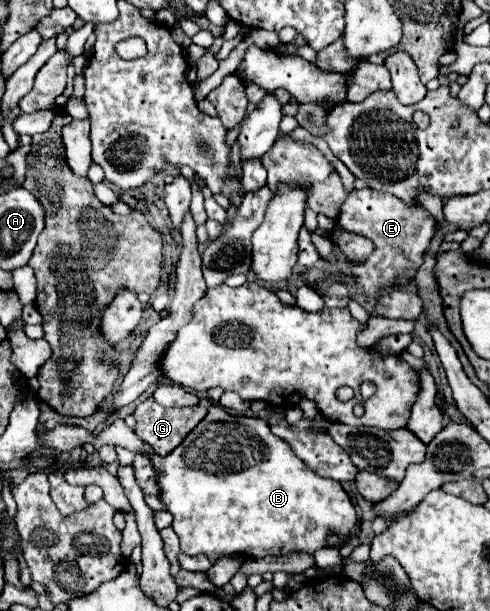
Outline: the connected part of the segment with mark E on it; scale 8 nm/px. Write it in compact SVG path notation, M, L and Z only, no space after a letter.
M373 188L351 190L347 200L341 204L337 224L347 232L367 236L375 244L373 254L365 260L347 260L357 294L363 294L367 298L377 298L381 288L399 286L397 278L401 276L413 282L419 266L423 264L423 254L427 252L431 234L435 230L435 218L423 206L407 208L399 198L387 192L375 192Z

